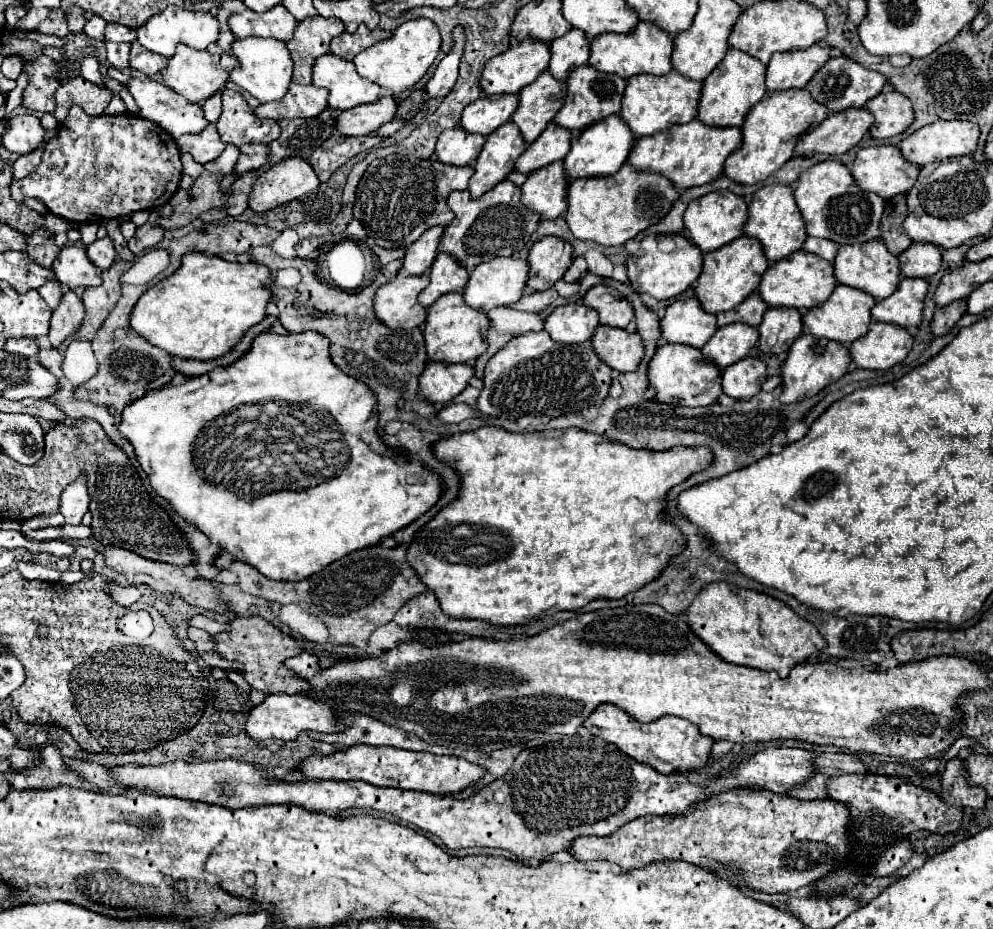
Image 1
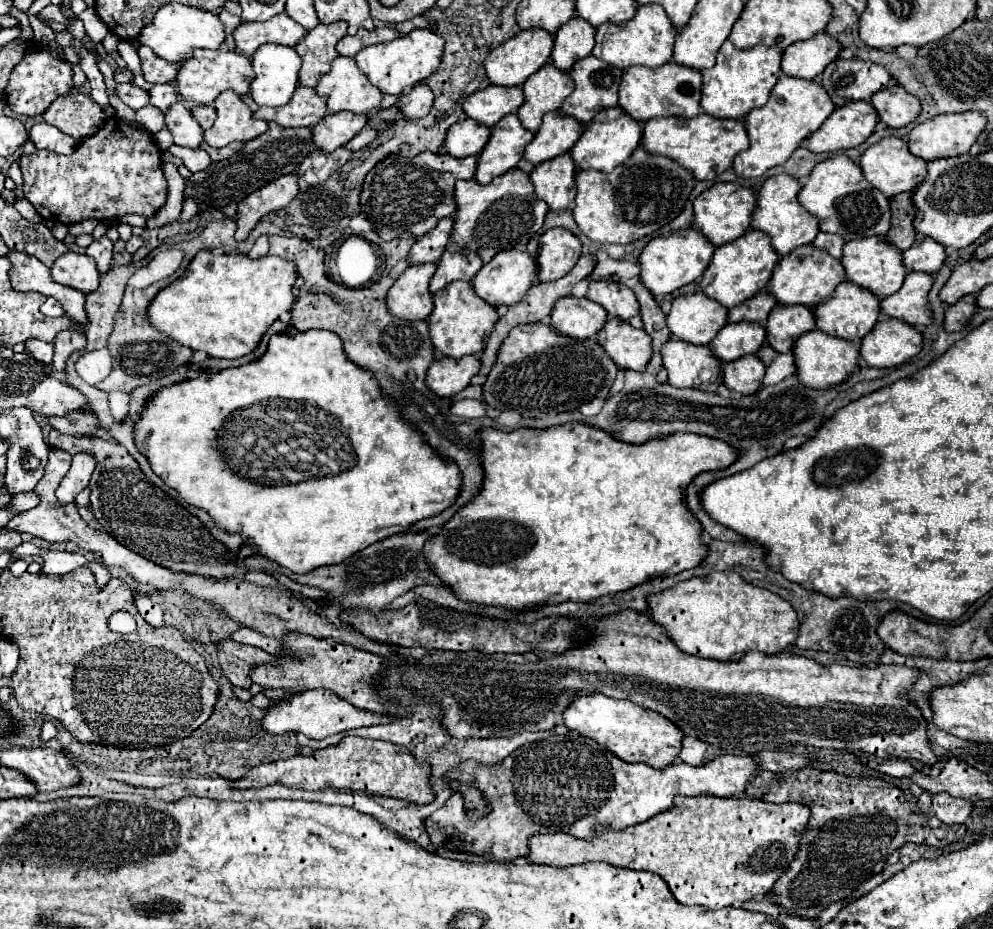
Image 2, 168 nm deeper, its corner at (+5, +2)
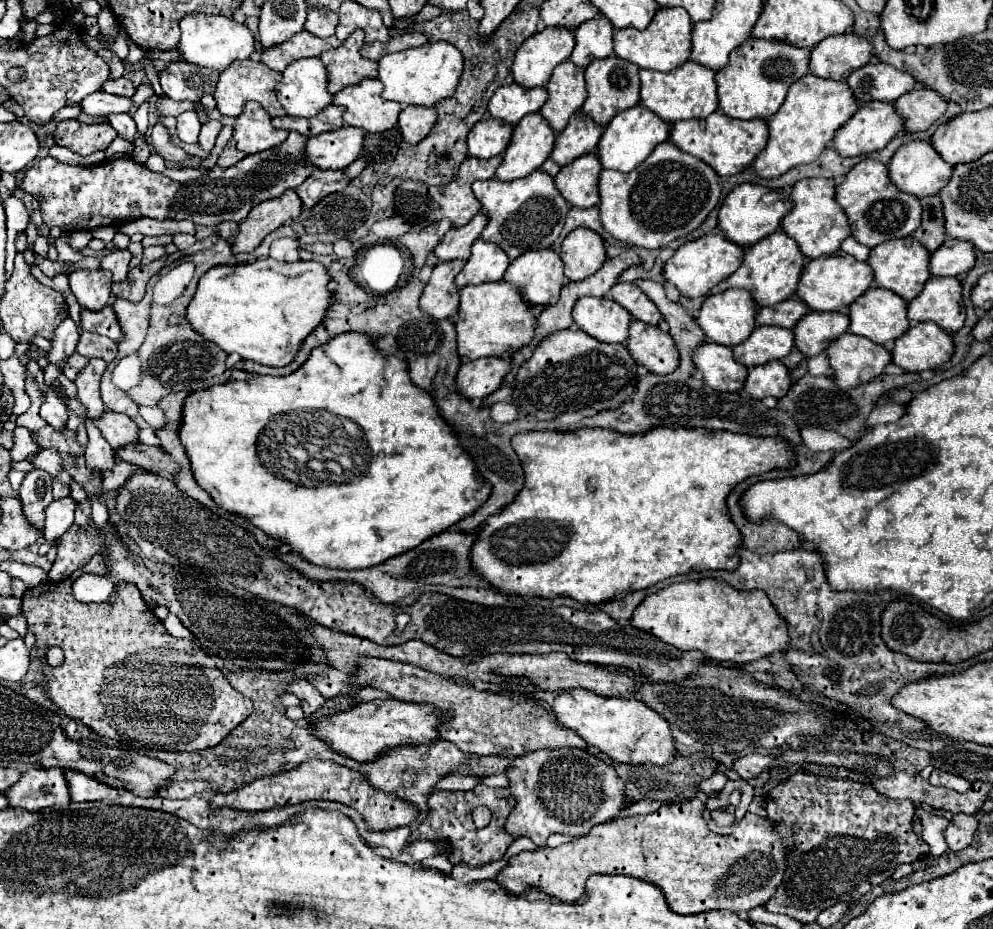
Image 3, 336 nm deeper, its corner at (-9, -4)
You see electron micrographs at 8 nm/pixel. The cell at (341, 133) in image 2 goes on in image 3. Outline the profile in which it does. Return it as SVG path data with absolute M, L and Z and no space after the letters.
M342 126L332 132L308 138L304 156L308 164L320 170L344 170L362 152L364 132L360 128Z

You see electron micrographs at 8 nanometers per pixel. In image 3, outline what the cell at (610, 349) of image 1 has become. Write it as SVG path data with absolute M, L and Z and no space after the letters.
M632 320L628 350L632 358L646 366L652 374L670 374L680 364L678 348L668 332L662 332L658 326Z

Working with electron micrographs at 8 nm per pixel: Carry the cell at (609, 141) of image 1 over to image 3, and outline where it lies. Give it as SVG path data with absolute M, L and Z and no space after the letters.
M632 106L624 112L618 112L610 120L610 124L604 128L604 134L598 142L598 156L600 156L602 168L612 168L618 172L632 172L652 154L652 150L658 144L668 140L668 136L670 136L670 124L644 106Z

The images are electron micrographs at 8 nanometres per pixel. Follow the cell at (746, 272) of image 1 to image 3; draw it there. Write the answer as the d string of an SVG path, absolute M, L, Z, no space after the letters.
M776 230L774 234L746 248L742 266L724 282L724 288L744 288L752 292L752 298L756 300L756 304L774 306L796 294L804 264L806 264L806 256L798 248L798 244L784 230Z

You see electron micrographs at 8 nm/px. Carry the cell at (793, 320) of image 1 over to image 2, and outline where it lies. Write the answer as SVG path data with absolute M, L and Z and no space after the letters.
M778 304L766 320L766 342L776 352L790 352L796 338L814 328L812 308Z

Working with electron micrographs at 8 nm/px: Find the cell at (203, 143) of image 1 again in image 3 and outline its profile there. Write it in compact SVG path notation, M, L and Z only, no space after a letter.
M190 110L190 112L180 114L176 120L178 120L178 138L180 138L182 142L196 144L196 142L198 142L198 132L200 132L198 114L196 114L194 110Z

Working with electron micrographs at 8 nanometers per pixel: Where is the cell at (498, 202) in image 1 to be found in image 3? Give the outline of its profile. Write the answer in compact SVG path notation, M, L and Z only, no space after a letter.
M538 168L534 174L528 174L526 178L512 182L502 182L498 178L484 182L478 180L472 184L472 190L482 204L482 210L490 216L488 226L480 238L498 244L510 256L510 260L530 250L550 248L564 228L566 212L570 208L568 202L558 194L554 178L542 168Z

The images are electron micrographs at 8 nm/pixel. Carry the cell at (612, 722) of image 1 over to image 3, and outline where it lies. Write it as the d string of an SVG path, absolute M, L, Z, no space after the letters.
M572 688L556 696L552 712L562 726L580 734L590 746L598 748L614 762L652 762L664 766L674 760L674 738L668 722L636 698L604 698L590 690Z

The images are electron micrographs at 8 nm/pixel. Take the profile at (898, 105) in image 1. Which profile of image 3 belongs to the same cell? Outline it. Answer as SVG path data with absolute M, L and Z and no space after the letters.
M918 86L898 98L894 106L896 112L904 118L908 132L928 130L946 112L946 100L938 92L924 86Z

